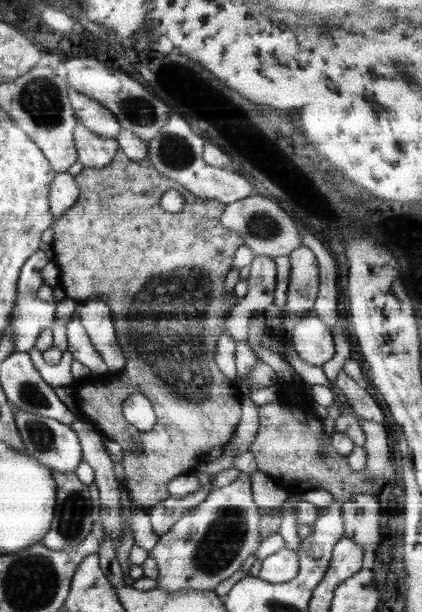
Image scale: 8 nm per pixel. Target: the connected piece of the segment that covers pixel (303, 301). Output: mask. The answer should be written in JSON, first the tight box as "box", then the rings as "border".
{"box":[285,245,320,317],"border":[[[305,245],[297,247],[291,254],[290,279],[285,300],[287,312],[307,317],[313,314],[313,304],[318,297],[320,270],[315,254]]]}

